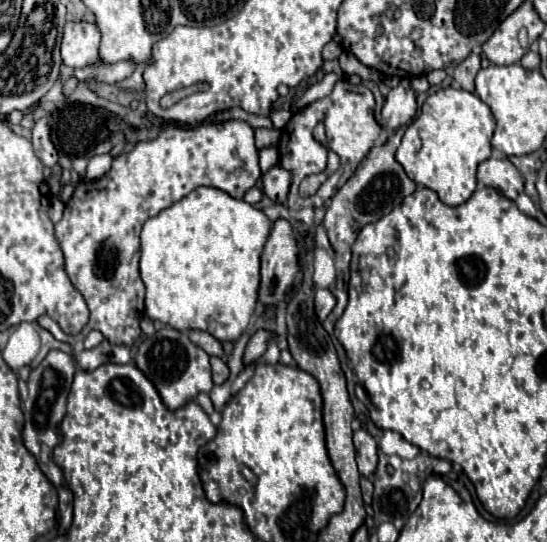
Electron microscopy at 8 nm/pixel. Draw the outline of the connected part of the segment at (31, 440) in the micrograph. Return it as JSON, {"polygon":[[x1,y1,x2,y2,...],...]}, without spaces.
{"polygon":[[53,351,49,353,29,375,29,397,23,401,23,445,27,447,27,451,37,459,41,471,45,473,45,477,55,485,61,487,65,485,63,481,63,473,61,469,53,463,51,455,45,455,47,451,53,451,59,443,61,443,61,419,65,415,65,397,69,393,69,385,73,381,73,373,75,373,75,365,69,353,61,353,61,351]]}

